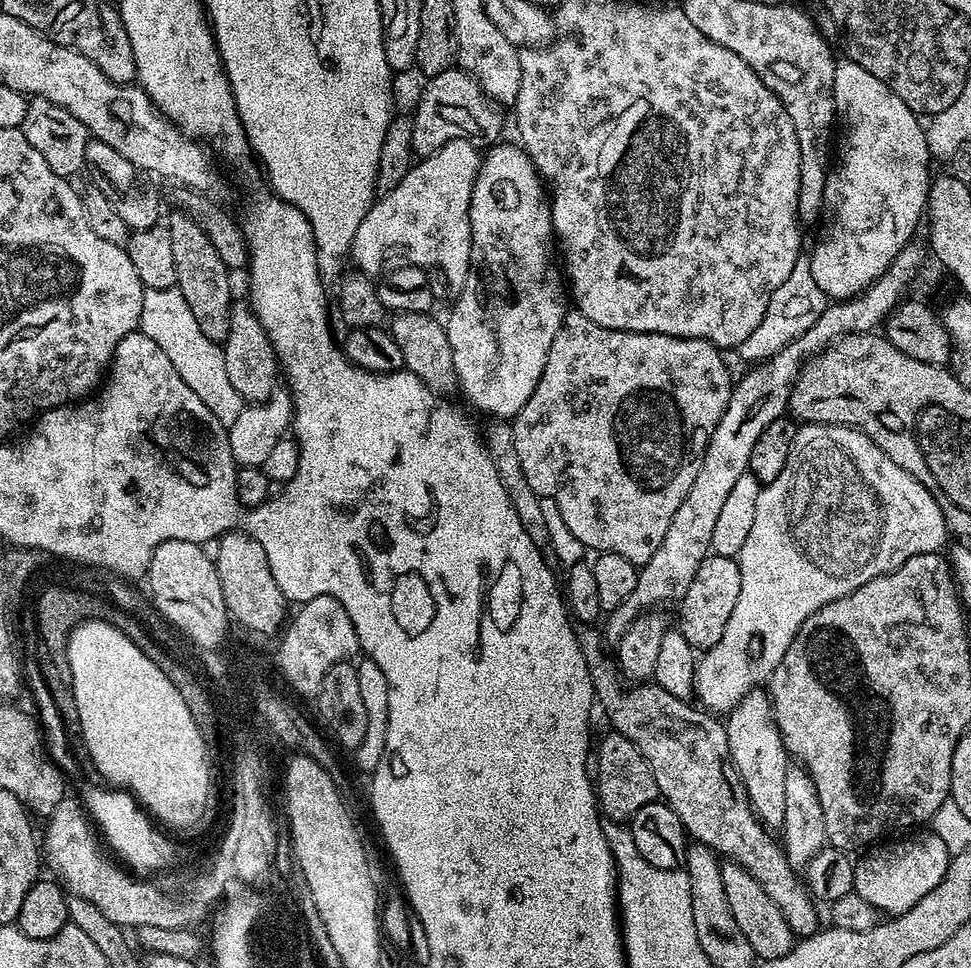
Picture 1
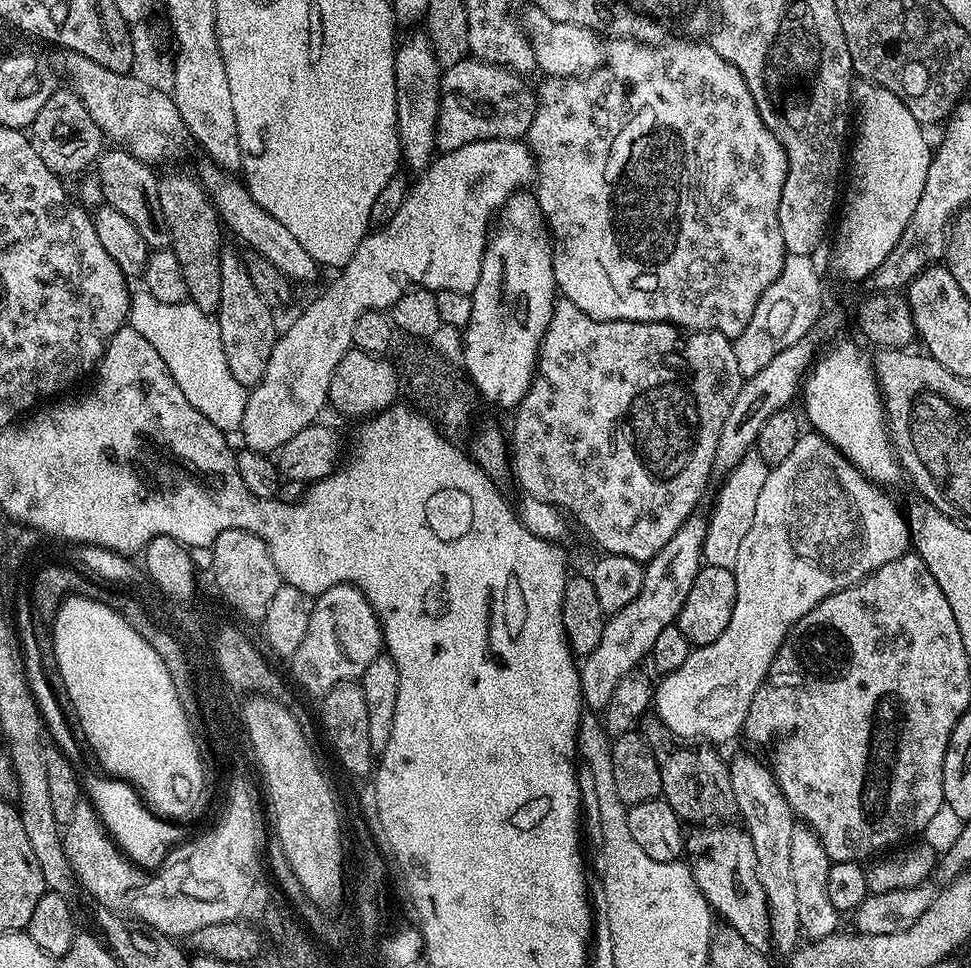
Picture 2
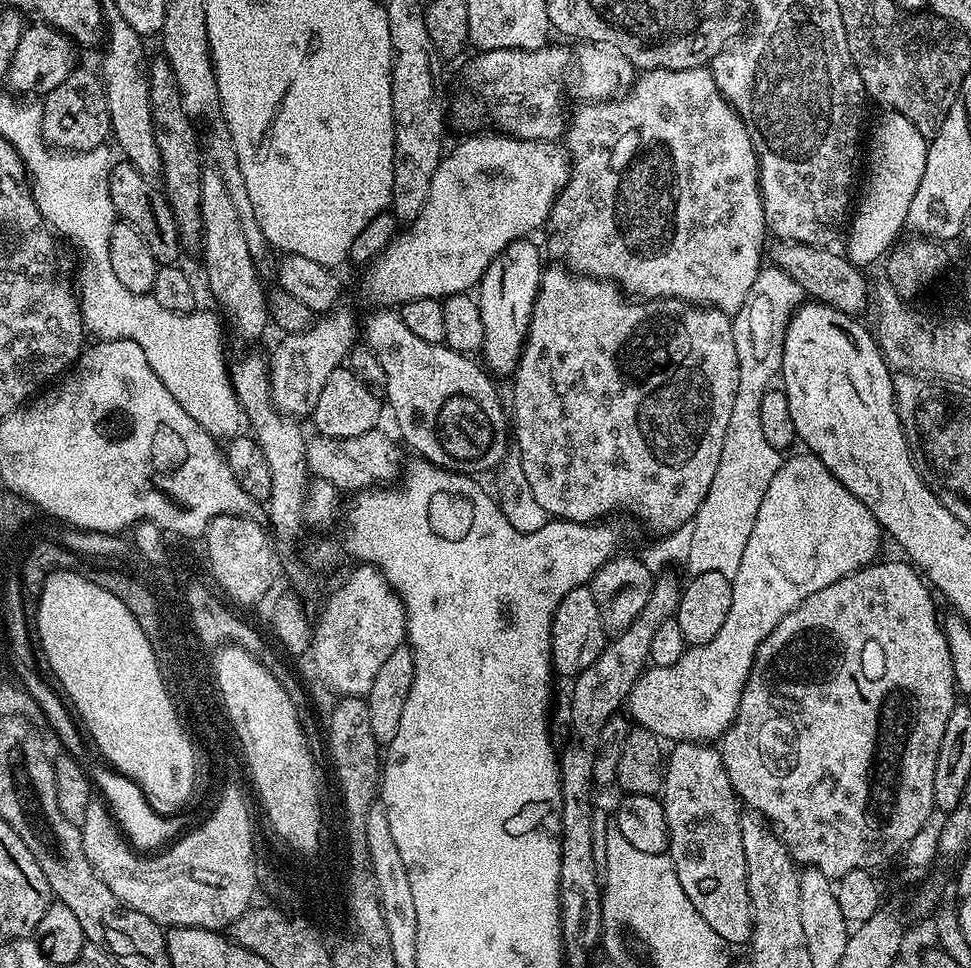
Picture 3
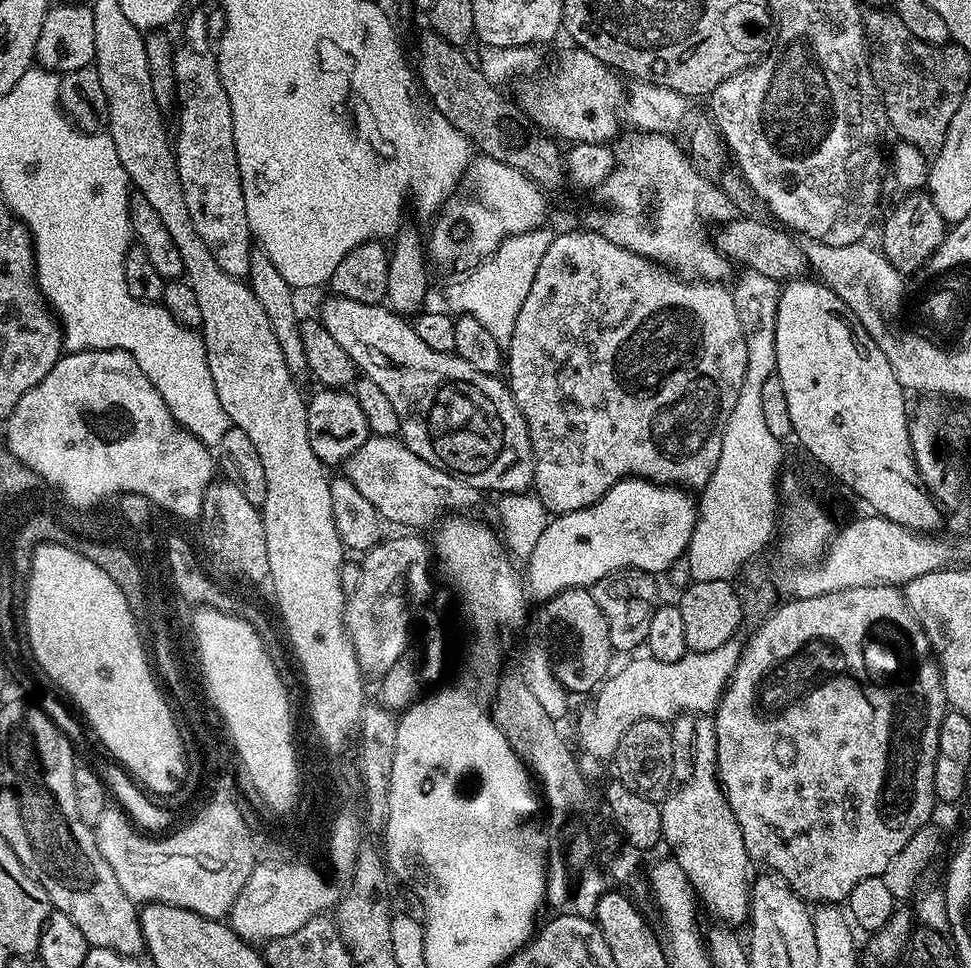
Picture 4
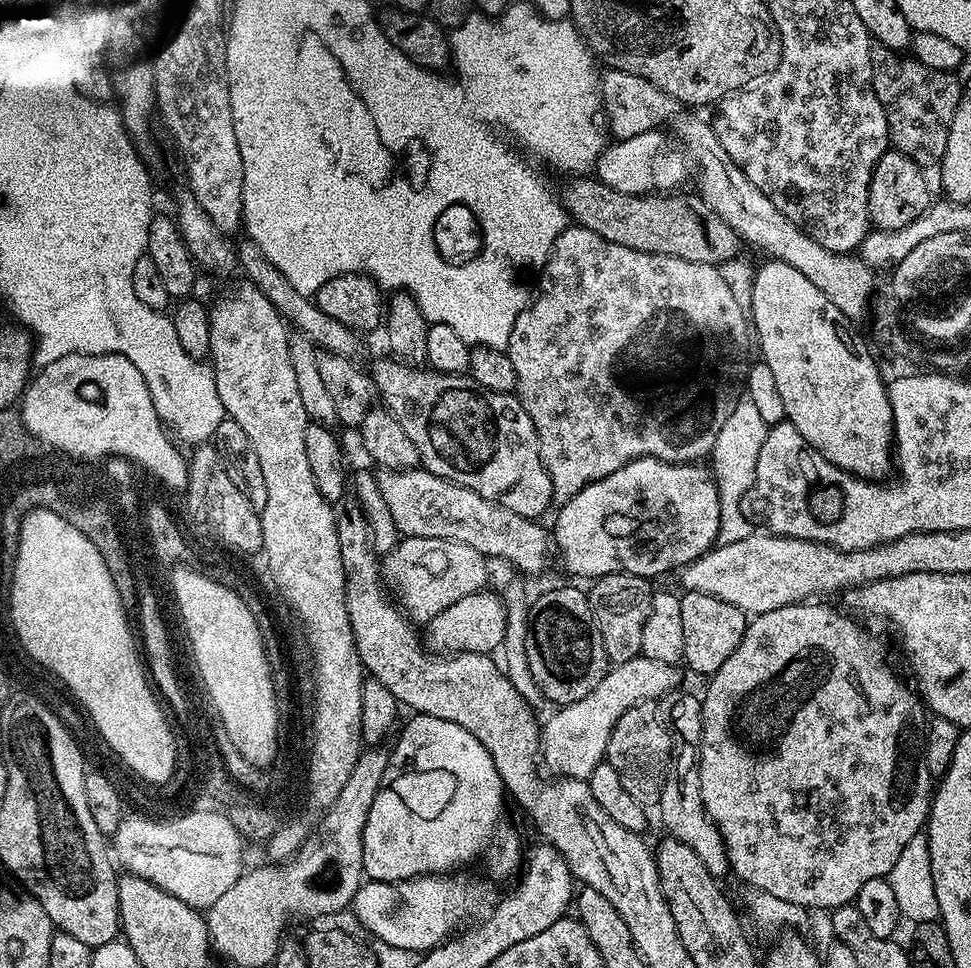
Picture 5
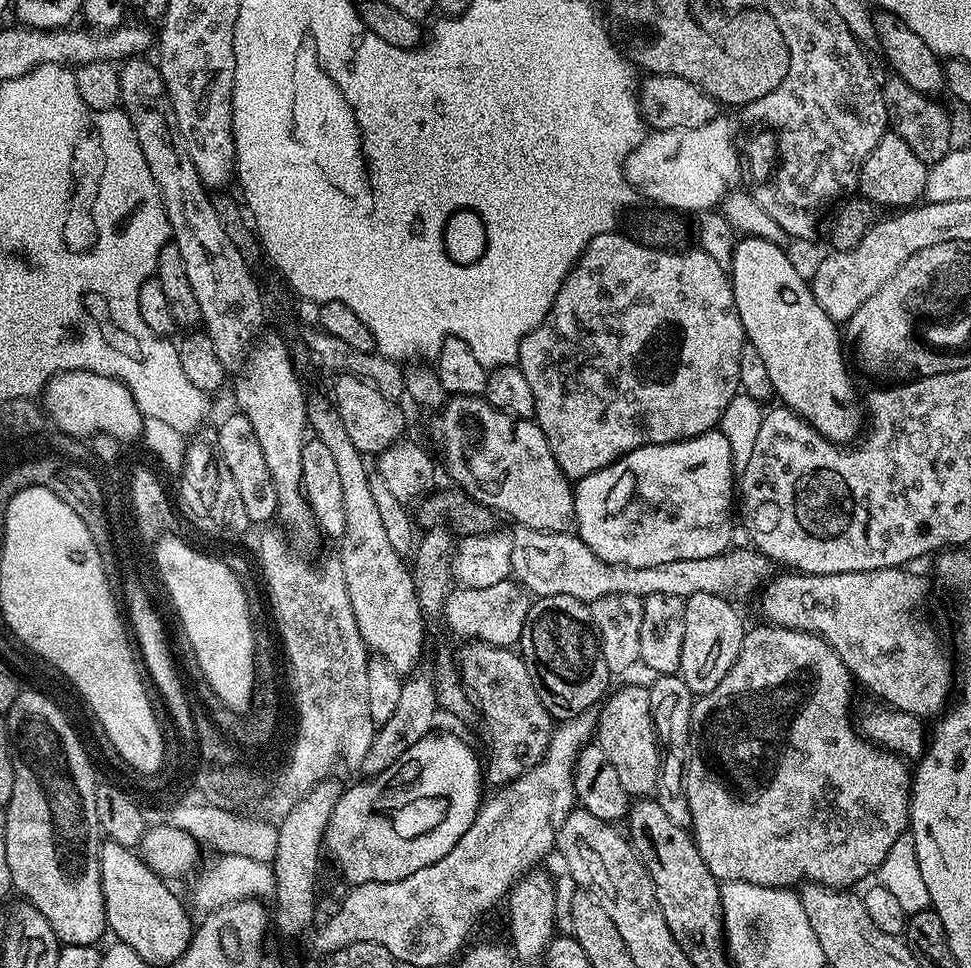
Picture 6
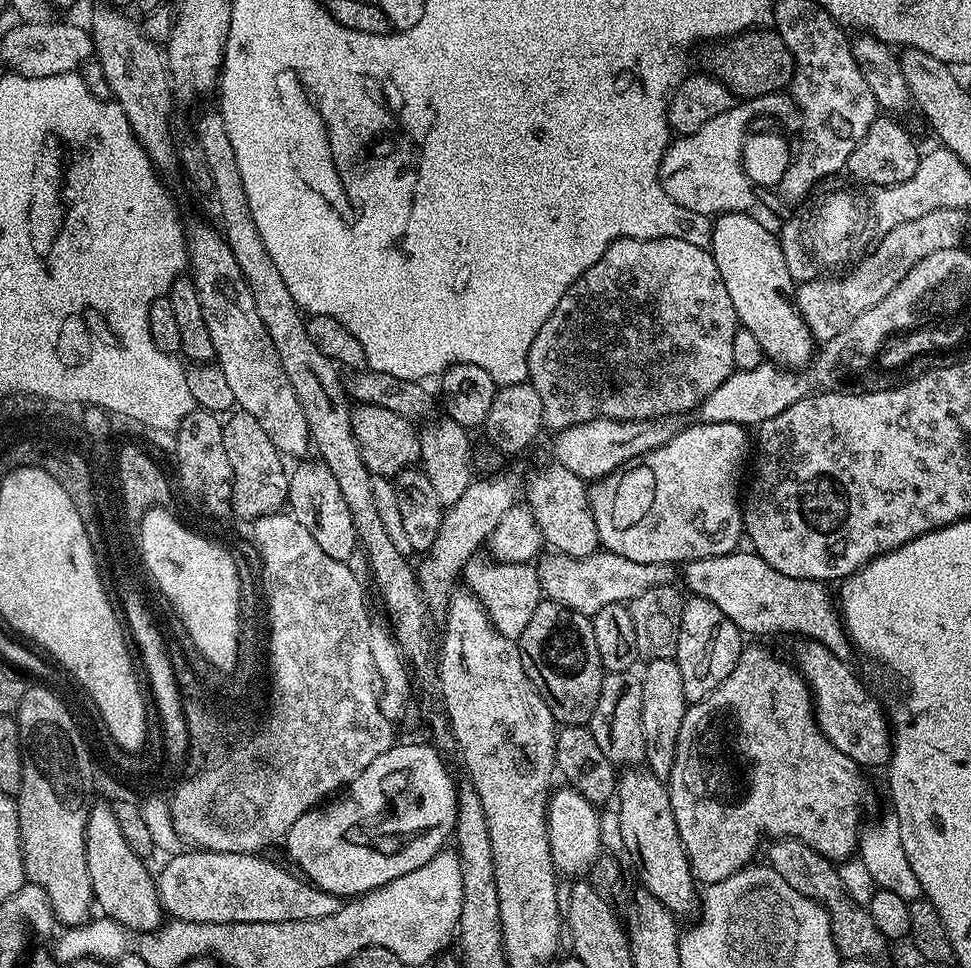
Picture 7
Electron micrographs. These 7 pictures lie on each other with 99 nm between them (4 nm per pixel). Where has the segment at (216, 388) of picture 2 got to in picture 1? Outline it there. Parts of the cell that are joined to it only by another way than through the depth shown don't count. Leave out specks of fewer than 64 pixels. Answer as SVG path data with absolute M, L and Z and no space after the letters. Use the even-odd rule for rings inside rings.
M177 287L166 290L150 288L145 291L139 331L144 332L146 338L151 338L156 345L162 346L168 362L174 366L174 370L178 370L181 385L187 388L193 397L200 396L199 403L211 413L211 419L213 416L216 420L231 422L238 418L242 407L240 397L235 394L224 396L224 349L219 343L211 341L199 332L193 311Z

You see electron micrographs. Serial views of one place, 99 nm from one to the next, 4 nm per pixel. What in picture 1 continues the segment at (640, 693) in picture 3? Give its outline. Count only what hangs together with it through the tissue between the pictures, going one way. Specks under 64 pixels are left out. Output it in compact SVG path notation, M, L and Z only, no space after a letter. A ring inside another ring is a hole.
M804 424L797 427L794 446L790 446L790 458L786 458L786 466L782 466L782 474L774 478L774 482L763 485L758 494L758 507L754 513L754 522L750 526L750 534L746 538L746 543L742 546L738 557L740 562L740 573L742 574L742 590L738 590L738 602L734 605L734 610L730 614L730 622L726 622L726 630L722 638L712 648L707 649L696 661L696 690L695 699L701 700L703 707L712 714L727 714L733 712L746 698L746 694L754 688L759 688L771 677L772 671L782 662L782 654L790 650L790 642L798 634L802 622L810 618L822 606L858 590L866 582L878 578L887 572L893 572L902 562L914 558L918 554L927 552L940 552L943 544L950 537L950 529L934 494L918 482L898 462L890 462L890 458L880 449L868 435L861 429L848 428L844 424Z

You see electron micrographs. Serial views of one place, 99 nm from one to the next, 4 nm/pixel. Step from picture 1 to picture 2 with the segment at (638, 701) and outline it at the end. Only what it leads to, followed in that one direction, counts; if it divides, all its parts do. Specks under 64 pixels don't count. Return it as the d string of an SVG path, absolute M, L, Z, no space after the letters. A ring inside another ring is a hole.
M648 718L643 721L642 735L644 741L652 748L656 761L660 767L662 778L662 796L667 800L668 805L680 816L681 821L700 820L696 822L716 822L719 816L733 815L736 803L728 777L728 764L719 756L717 749L712 746L684 746L688 748L676 748L677 741L673 739L667 728L655 718Z

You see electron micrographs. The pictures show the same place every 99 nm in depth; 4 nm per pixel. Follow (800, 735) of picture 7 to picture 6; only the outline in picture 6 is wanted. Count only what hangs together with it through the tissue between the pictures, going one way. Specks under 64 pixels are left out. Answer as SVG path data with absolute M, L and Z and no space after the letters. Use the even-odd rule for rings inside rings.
M760 622L757 628L749 627L742 638L742 650L734 658L734 666L726 670L726 678L706 695L699 697L692 706L692 721L688 731L687 760L684 766L684 793L690 806L692 841L702 854L702 862L710 866L710 874L721 882L750 882L754 886L791 889L805 881L812 881L827 888L851 889L852 884L876 874L900 835L909 831L908 801L912 799L912 777L905 757L895 752L885 752L870 740L864 739L848 717L852 708L854 681L848 668L834 654L834 650L822 638L809 632L780 628L777 624Z

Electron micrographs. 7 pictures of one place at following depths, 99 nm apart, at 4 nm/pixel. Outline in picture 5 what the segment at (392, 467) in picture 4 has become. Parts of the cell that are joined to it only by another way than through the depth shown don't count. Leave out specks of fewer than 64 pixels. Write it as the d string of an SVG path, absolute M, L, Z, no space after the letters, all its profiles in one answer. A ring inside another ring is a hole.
M420 466L411 468L408 471L381 471L379 475L376 476L376 481L378 482L378 490L382 490L382 498L386 498L386 504L390 506L390 514L394 517L394 524L398 526L401 537L417 536L418 538L446 538L450 542L462 542L466 546L474 546L474 550L478 550L486 557L495 558L495 556L497 556L500 560L509 560L509 562L520 572L540 572L548 564L548 548L550 552L549 529L547 532L547 530L540 525L540 522L528 520L524 516L514 514L514 510L506 510L506 506L502 502L482 498L482 494L478 494L474 490L470 490L461 484L450 482L446 478L442 478L433 472L425 472L423 467Z

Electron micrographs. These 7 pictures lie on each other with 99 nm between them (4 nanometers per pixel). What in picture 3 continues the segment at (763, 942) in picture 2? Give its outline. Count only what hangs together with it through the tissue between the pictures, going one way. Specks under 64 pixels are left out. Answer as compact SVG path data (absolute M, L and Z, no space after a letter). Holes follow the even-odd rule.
M686 740L675 745L673 752L669 751L666 756L666 767L664 769L664 786L662 789L662 803L664 813L668 822L668 850L667 855L672 858L672 865L678 874L678 882L682 882L682 890L686 890L686 898L694 902L694 910L706 918L707 924L714 929L714 935L722 938L729 946L736 944L747 945L752 938L752 903L748 897L748 879L746 878L746 854L742 850L742 830L740 829L740 817L742 815L742 804L738 799L734 786L726 774L726 766L720 757L719 747L708 742L697 742Z

